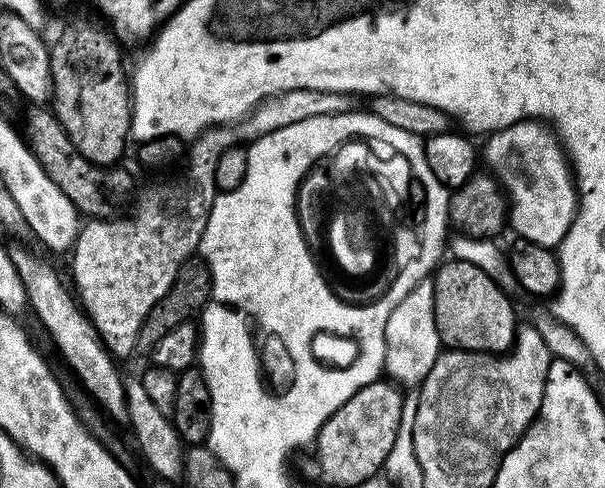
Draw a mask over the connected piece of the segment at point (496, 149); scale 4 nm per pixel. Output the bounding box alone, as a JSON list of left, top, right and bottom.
[481,120,579,249]

